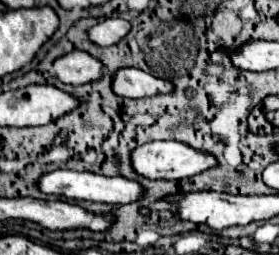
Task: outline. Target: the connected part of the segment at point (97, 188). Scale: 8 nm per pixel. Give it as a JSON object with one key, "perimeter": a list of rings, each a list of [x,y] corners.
{"perimeter":[[[52,171],[38,179],[40,191],[76,199],[76,201],[100,201],[110,205],[134,203],[144,195],[144,185],[126,177],[104,177],[96,173],[78,171]]]}

